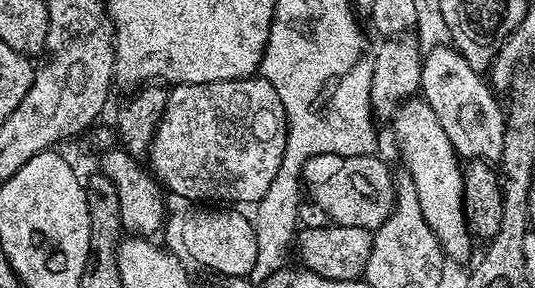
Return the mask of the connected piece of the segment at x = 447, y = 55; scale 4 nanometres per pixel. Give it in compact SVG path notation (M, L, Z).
M442 44L423 55L420 66L419 95L428 103L430 110L438 114L438 122L442 122L442 130L446 130L446 138L450 138L457 156L465 161L499 161L504 141L505 109L496 101L497 93L490 87L489 81L481 73L475 72L470 62L466 62L466 58L462 58L460 52L448 44Z

